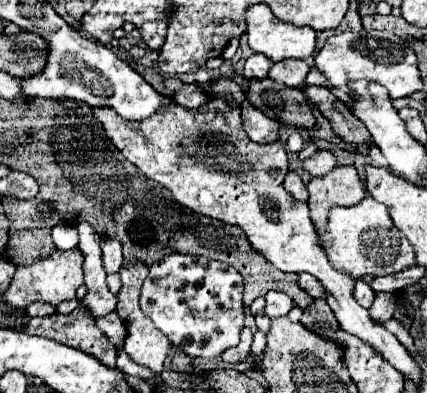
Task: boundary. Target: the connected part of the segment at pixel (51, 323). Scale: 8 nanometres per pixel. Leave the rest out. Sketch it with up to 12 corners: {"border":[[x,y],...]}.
{"border":[[84,306],[30,318],[24,332],[116,366],[116,346]]}

